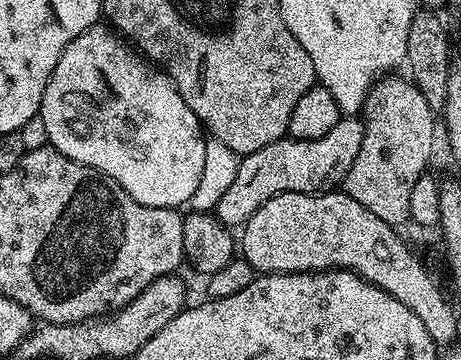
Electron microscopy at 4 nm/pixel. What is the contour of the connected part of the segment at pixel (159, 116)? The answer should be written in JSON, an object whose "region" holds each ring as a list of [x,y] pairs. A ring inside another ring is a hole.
{"region":[[[103,26],[91,27],[78,37],[74,37],[74,41],[70,41],[70,45],[66,45],[62,57],[58,57],[58,65],[54,65],[54,73],[50,73],[50,81],[46,81],[46,93],[42,93],[39,116],[46,125],[48,143],[58,153],[70,157],[70,161],[78,161],[82,165],[110,177],[118,185],[122,185],[122,189],[126,189],[126,193],[130,193],[130,197],[134,197],[134,201],[138,201],[142,205],[183,208],[183,203],[184,206],[191,204],[194,189],[198,189],[198,181],[202,178],[202,165],[206,161],[206,132],[201,127],[198,117],[194,117],[194,109],[190,109],[190,105],[186,105],[186,101],[182,101],[182,93],[178,93],[178,89],[172,83],[172,78],[133,50],[115,30]]]}

